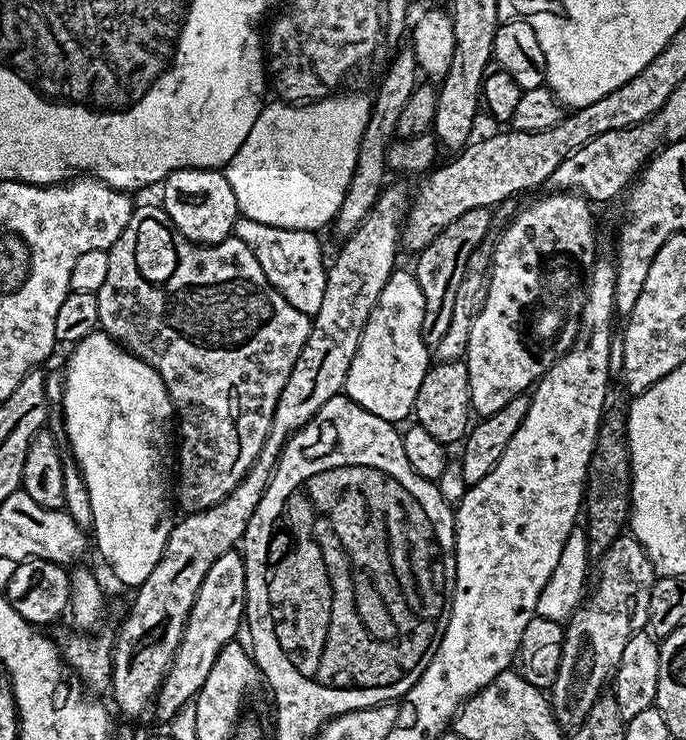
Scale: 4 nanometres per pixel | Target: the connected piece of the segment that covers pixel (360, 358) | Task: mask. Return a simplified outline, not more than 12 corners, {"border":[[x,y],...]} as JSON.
{"border":[[393,272],[362,330],[343,395],[393,422],[430,367],[426,298]]}

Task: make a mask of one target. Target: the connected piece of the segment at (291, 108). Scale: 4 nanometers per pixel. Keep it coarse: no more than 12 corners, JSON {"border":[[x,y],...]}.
{"border":[[373,101],[268,102],[226,165],[241,217],[335,221]]}

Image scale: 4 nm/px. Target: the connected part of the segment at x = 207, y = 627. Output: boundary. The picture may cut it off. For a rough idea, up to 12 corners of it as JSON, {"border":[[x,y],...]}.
{"border":[[222,554],[194,598],[154,701],[171,722],[195,701],[244,619],[244,558]]}

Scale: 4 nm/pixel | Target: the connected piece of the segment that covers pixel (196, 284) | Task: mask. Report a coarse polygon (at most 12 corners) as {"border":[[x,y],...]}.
{"border":[[133,207],[99,327],[160,375],[174,500],[258,458],[312,317],[236,236]]}

